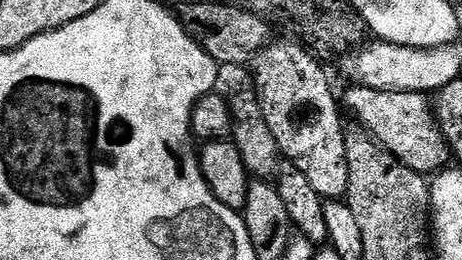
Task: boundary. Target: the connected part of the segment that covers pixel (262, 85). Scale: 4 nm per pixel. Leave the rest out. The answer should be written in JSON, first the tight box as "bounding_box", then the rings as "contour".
{"bounding_box":[252,40,348,198],"contour":[[[297,40],[277,41],[258,52],[252,70],[253,88],[278,144],[279,154],[304,173],[321,198],[345,198],[348,191],[346,129],[342,125],[344,113],[339,98],[338,101],[334,98],[330,77],[322,70],[319,58],[305,44]]]}

